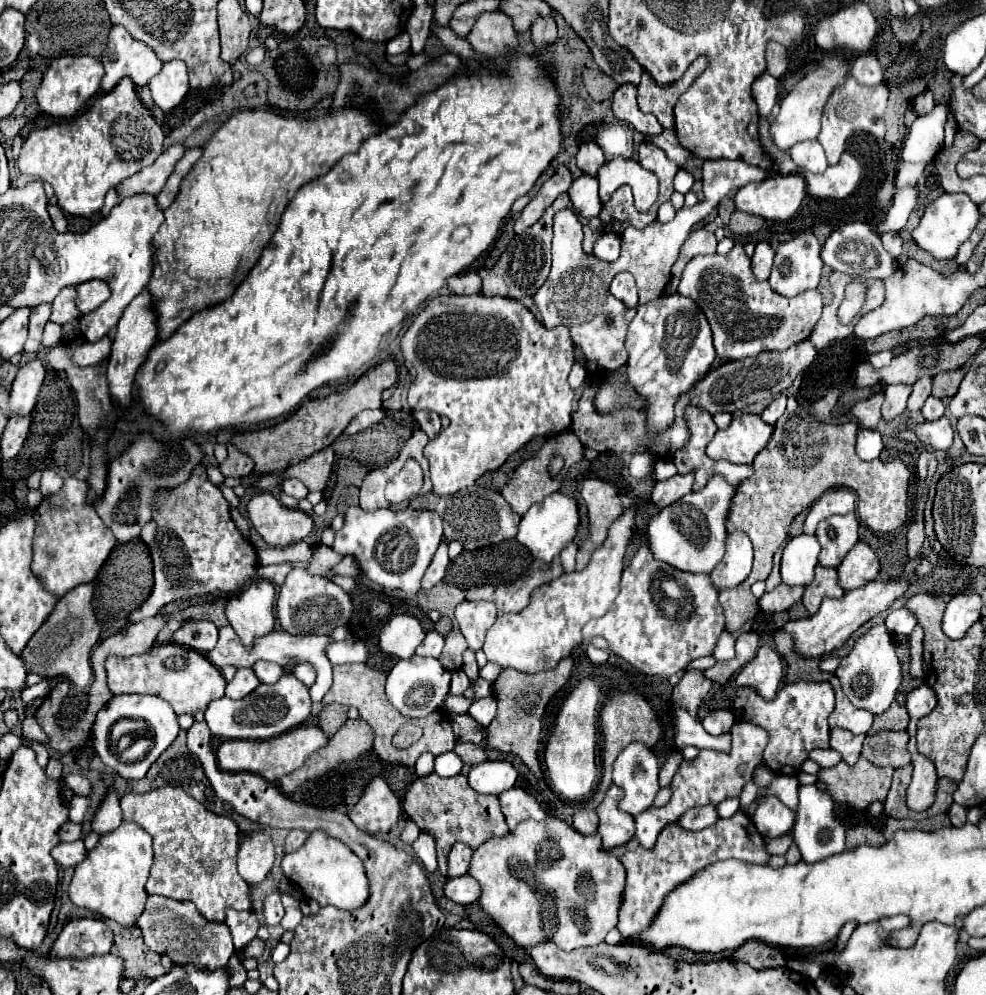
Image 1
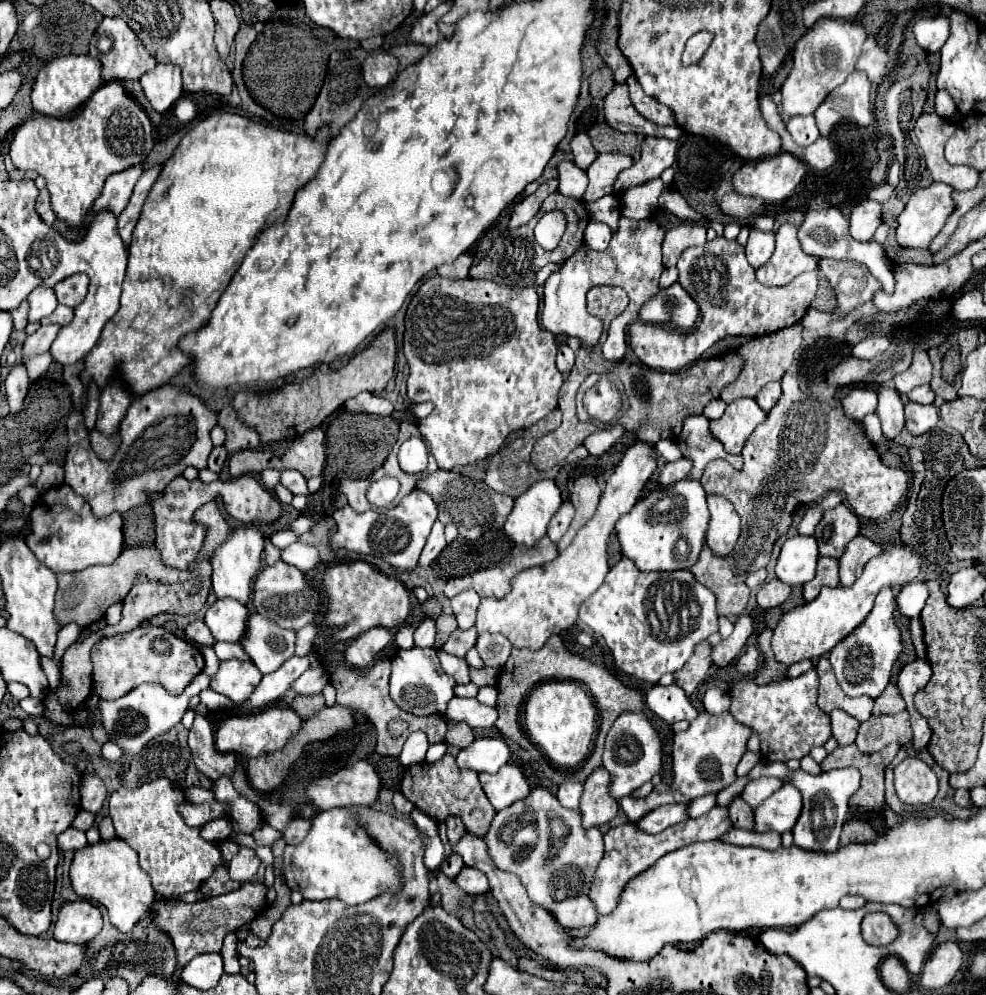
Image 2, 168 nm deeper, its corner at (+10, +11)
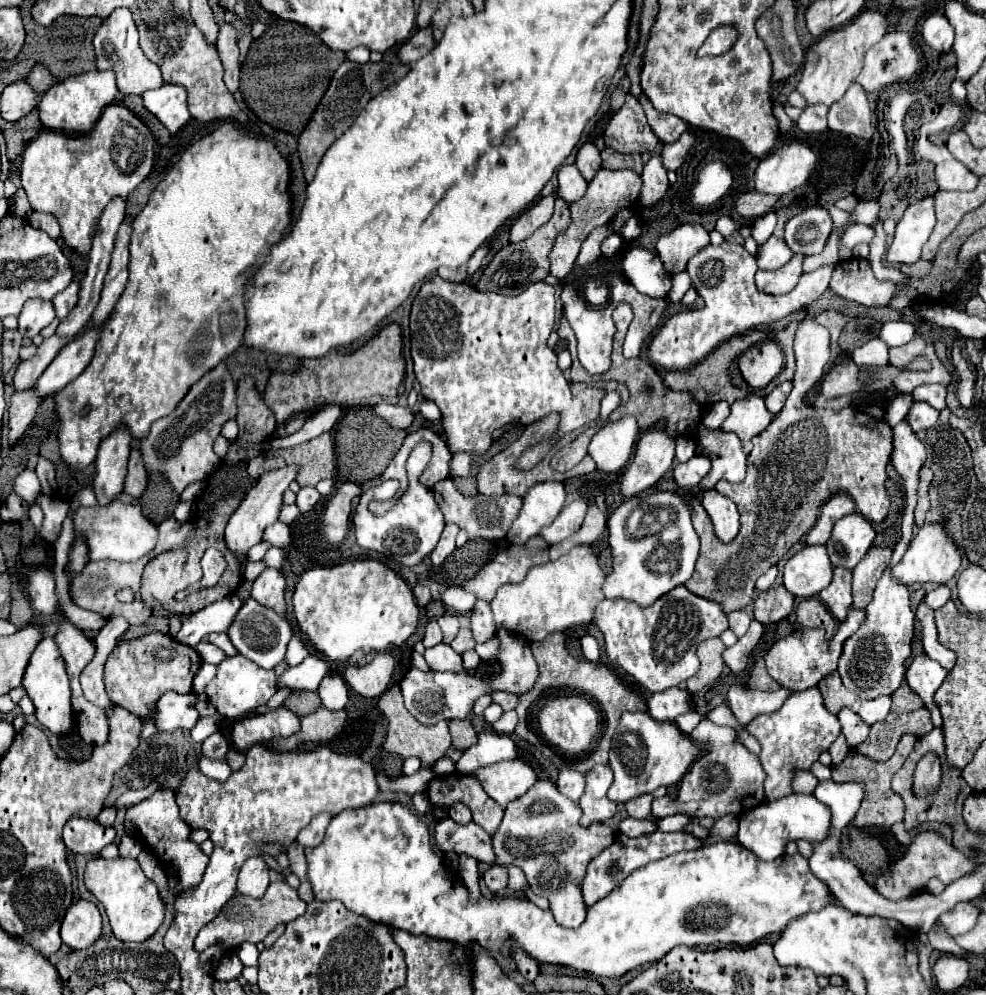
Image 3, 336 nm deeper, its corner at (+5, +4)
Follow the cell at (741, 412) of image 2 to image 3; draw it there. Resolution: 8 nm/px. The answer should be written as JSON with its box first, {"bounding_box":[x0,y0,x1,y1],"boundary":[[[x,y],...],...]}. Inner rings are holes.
{"bounding_box":[720,396,772,454],"boundary":[[[748,396],[744,400],[736,400],[732,404],[730,416],[720,426],[722,432],[734,432],[740,442],[742,450],[748,454],[752,448],[752,438],[758,436],[768,428],[772,422],[772,414],[764,406],[764,398],[760,396]]]}

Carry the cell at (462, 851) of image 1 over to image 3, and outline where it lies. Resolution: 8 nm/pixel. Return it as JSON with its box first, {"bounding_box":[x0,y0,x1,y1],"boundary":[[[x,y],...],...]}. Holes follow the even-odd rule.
{"bounding_box":[448,804,472,824],"boundary":[[[454,804],[454,806],[448,810],[448,816],[450,816],[456,824],[470,824],[470,822],[472,822],[470,810],[468,810],[464,804]]]}

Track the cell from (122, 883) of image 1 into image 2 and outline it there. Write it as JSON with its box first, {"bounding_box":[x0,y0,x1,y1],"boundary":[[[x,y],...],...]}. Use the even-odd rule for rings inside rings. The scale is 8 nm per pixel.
{"bounding_box":[69,837,157,933],"boundary":[[[119,837],[113,841],[99,841],[75,851],[69,875],[77,895],[101,903],[109,913],[109,921],[121,933],[129,933],[141,919],[145,919],[157,897],[149,875],[139,867],[137,853],[133,853],[133,849],[129,849],[129,845],[125,845],[125,841]]]}

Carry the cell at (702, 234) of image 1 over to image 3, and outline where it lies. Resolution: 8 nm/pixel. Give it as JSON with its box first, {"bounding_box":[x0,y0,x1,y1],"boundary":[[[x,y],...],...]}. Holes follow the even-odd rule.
{"bounding_box":[656,224,710,274],"boundary":[[[682,224],[670,234],[660,236],[656,252],[668,274],[682,272],[686,262],[710,244],[708,230],[702,224]]]}

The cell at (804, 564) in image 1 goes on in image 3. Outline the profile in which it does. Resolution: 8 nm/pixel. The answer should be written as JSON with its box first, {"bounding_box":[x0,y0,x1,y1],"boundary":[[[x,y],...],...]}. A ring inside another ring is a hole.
{"bounding_box":[784,546,832,598],"boundary":[[[804,546],[784,566],[784,586],[798,598],[816,596],[832,580],[832,564],[824,546]]]}

